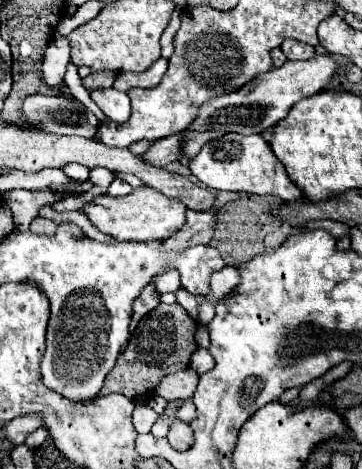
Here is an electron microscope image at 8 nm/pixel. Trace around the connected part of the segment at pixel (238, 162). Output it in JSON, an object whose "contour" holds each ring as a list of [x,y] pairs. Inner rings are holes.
{"contour":[[[226,133],[208,141],[196,157],[188,161],[192,175],[196,175],[206,187],[218,191],[244,191],[256,195],[276,195],[284,201],[298,201],[303,193],[288,179],[282,163],[272,153],[262,135],[238,135]]]}

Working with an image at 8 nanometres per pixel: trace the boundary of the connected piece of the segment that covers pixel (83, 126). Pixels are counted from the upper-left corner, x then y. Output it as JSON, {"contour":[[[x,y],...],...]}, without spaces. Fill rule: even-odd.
{"contour":[[[32,95],[24,101],[22,107],[26,119],[32,123],[32,129],[42,129],[46,133],[58,133],[58,135],[80,135],[80,137],[94,137],[98,129],[98,119],[82,107],[74,99],[66,97],[46,97],[46,95]]]}

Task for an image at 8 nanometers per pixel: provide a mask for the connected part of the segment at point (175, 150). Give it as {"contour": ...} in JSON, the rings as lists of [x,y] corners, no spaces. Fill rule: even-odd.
{"contour":[[[180,133],[160,139],[160,141],[154,141],[154,145],[144,153],[144,159],[156,167],[164,167],[166,163],[172,163],[180,157],[180,143],[182,143]]]}

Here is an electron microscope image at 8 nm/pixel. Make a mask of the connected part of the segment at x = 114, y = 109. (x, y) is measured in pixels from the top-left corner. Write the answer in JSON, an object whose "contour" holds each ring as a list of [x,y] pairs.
{"contour":[[[102,89],[92,93],[92,101],[108,115],[114,123],[126,123],[130,119],[130,97],[124,91],[116,89]]]}

